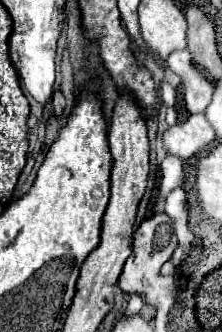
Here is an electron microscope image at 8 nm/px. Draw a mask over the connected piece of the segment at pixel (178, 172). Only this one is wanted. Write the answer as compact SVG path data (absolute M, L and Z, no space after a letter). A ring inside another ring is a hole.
M168 154L168 156L162 160L160 170L162 170L162 178L160 178L158 202L162 202L172 188L182 186L182 180L184 180L184 162L182 162L178 156Z

